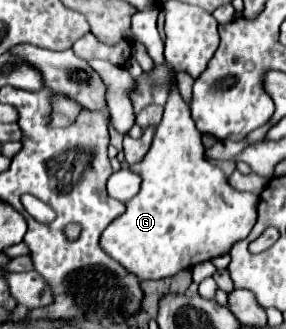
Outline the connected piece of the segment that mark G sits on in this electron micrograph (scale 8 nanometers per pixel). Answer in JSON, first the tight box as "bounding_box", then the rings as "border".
{"bounding_box":[100,88,258,280],"border":[[[174,88],[170,100],[166,102],[162,122],[156,128],[148,154],[142,162],[130,166],[130,170],[142,178],[140,192],[126,202],[126,212],[102,232],[100,240],[102,248],[140,280],[170,278],[190,266],[226,254],[234,242],[250,234],[258,220],[258,196],[252,192],[234,190],[228,176],[216,164],[204,158],[204,146],[200,138],[202,134],[190,116],[190,108],[180,98],[178,88]]]}

